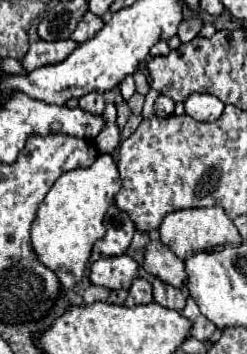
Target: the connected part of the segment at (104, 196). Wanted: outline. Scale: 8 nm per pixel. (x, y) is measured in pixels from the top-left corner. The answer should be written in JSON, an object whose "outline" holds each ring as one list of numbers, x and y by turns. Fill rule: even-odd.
{"outline":[[100,154,90,168,76,168,62,174,42,200,32,222,32,248,38,260,60,280,62,288,72,288,82,280,92,244,106,232,102,220,118,194,118,168,110,154]]}

